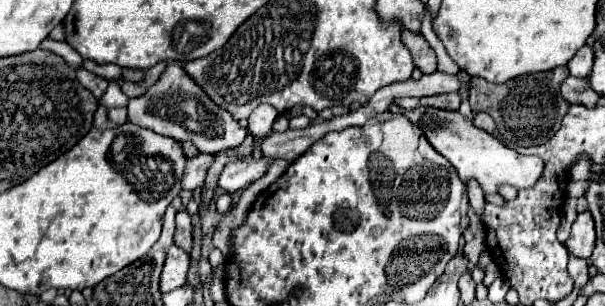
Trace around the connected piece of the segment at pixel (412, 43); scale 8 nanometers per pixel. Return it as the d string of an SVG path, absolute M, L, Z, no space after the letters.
M403 31L401 41L409 49L409 53L411 53L415 65L421 69L421 73L435 73L437 71L435 51L429 47L429 43L419 33Z

